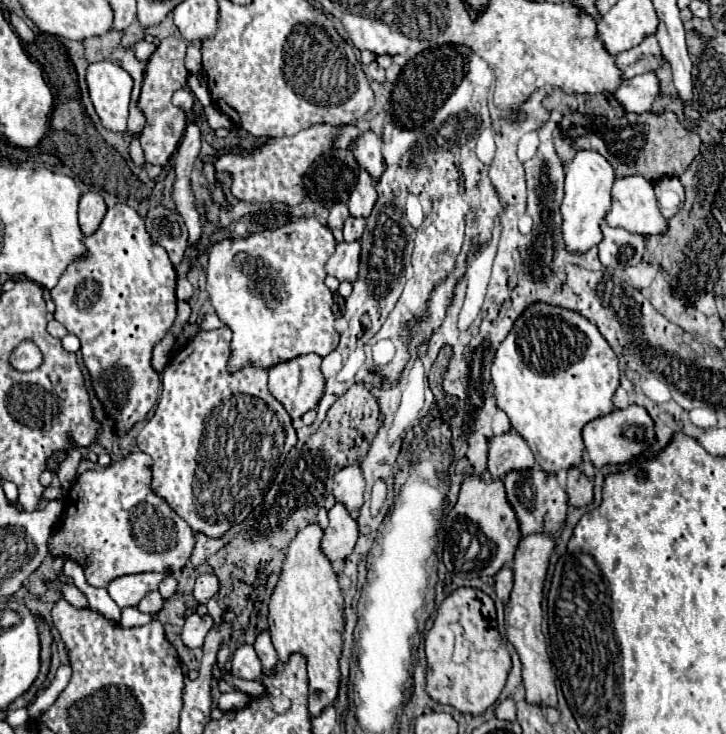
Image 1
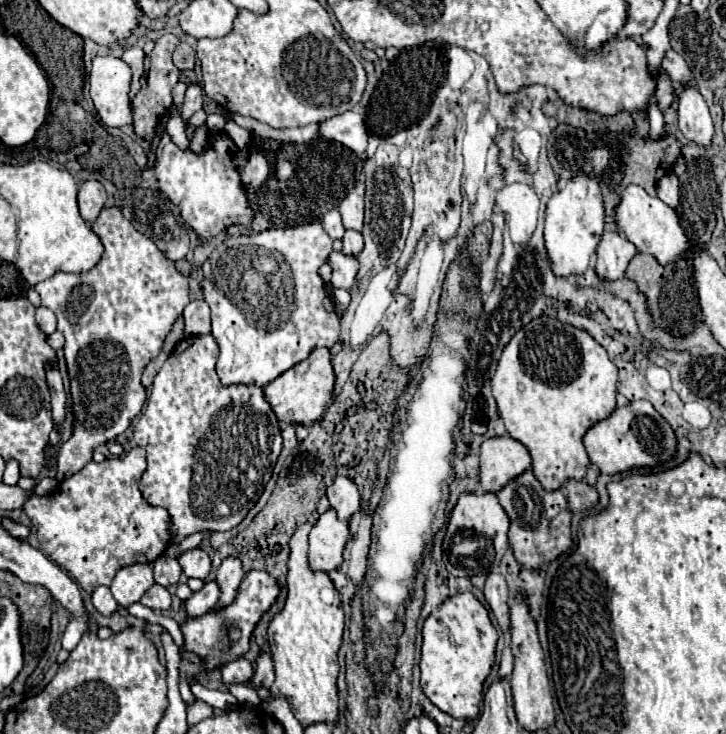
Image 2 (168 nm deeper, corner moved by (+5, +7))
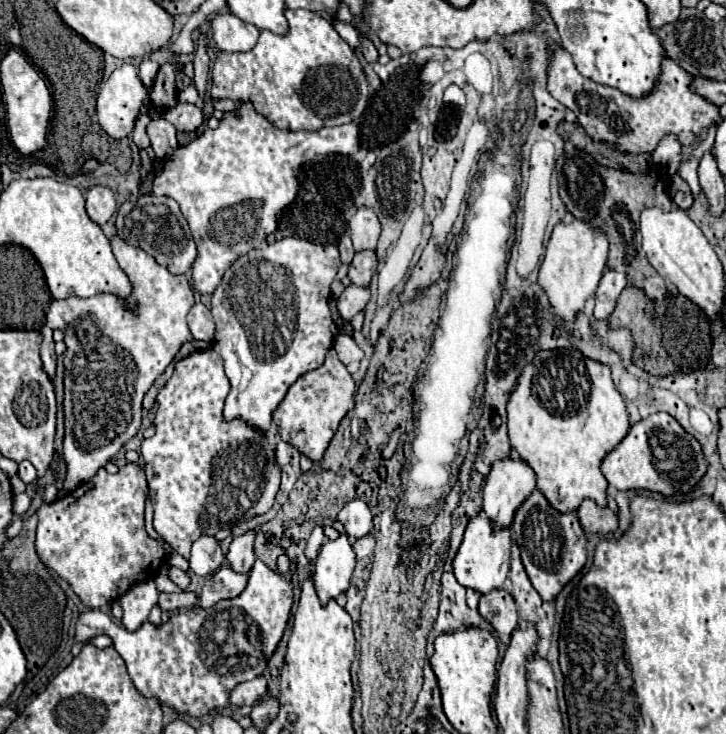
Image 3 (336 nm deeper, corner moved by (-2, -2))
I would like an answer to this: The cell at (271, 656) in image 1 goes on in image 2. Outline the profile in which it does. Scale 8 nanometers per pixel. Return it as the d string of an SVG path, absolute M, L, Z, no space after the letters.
M260 652L258 656L258 668L254 672L252 684L256 688L270 688L274 682L274 666L272 666L272 658L264 652Z

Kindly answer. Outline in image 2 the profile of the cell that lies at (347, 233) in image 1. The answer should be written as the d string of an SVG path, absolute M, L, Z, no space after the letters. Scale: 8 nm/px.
M346 230L346 234L344 234L344 248L342 248L342 252L346 254L346 256L358 256L360 254L360 250L364 248L364 240L362 240L362 234L360 232L356 232L356 230Z

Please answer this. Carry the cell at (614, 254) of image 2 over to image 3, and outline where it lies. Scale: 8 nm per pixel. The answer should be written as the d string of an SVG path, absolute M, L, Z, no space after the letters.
M607 269L601 277L599 289L595 293L597 303L595 303L595 317L597 319L607 319L617 303L619 293L627 287L627 273L619 273L613 269Z

